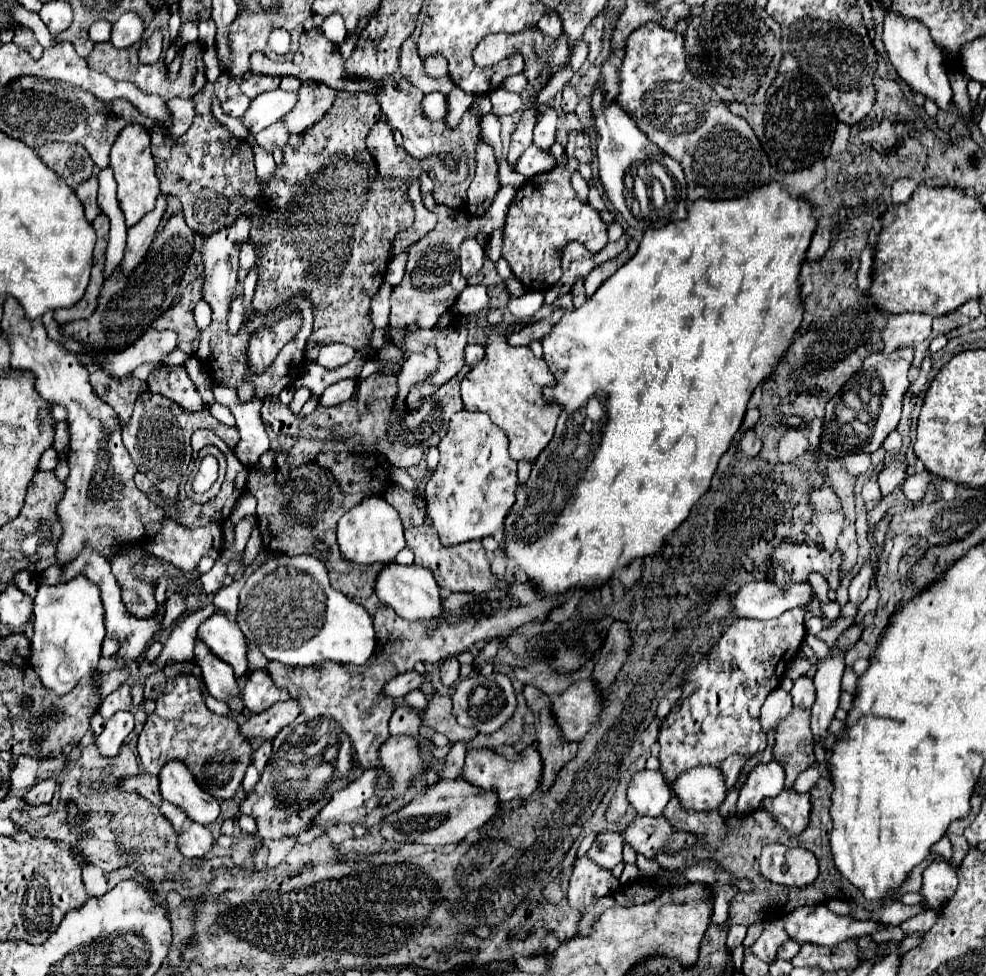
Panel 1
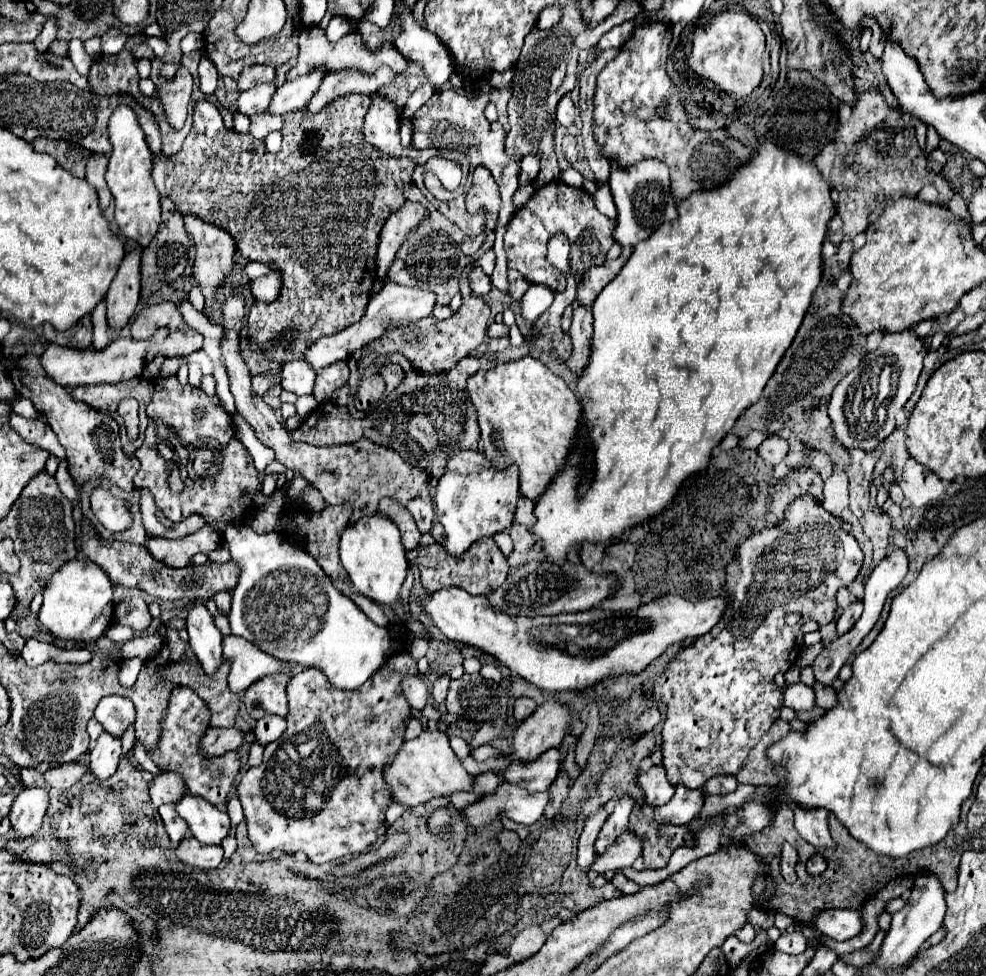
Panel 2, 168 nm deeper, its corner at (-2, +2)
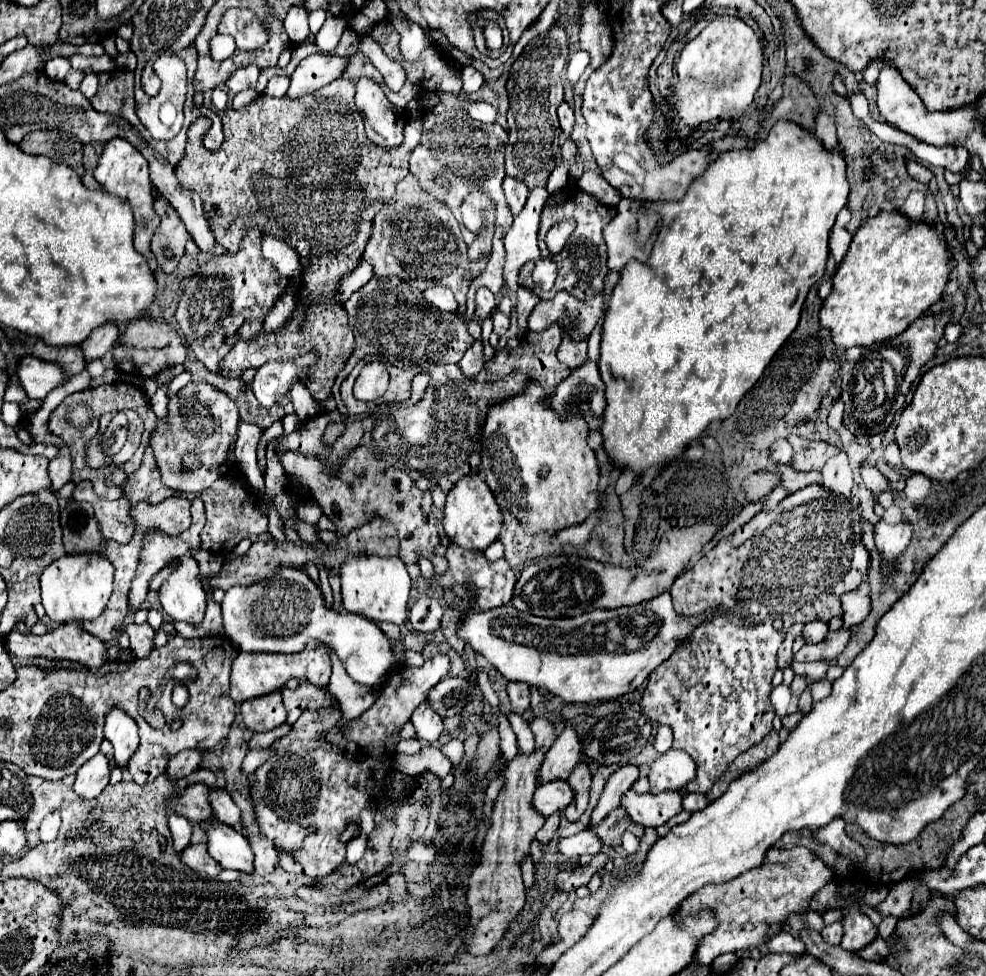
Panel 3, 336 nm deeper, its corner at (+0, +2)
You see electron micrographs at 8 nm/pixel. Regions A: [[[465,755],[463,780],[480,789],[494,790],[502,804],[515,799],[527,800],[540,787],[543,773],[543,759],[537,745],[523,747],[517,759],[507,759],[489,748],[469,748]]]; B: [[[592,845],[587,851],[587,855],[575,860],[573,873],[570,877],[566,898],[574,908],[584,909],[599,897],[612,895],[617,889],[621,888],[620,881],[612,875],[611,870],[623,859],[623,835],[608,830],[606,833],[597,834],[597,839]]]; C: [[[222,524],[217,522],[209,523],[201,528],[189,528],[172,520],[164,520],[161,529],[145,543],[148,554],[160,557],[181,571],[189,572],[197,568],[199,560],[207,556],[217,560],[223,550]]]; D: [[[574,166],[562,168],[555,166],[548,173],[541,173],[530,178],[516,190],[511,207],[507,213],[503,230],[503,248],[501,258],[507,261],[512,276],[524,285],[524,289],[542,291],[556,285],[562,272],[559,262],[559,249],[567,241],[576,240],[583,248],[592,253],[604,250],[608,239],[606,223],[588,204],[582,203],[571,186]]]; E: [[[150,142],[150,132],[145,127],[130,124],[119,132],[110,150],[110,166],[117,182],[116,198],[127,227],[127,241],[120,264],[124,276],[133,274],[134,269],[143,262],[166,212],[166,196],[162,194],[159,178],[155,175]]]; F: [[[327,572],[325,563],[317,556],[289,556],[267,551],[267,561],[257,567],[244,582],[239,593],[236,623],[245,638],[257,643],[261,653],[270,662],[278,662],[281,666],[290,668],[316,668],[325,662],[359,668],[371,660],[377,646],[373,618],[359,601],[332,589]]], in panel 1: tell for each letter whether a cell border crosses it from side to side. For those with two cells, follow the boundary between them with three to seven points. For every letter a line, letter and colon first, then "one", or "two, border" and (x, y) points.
A: one
B: two, border (587, 856), (600, 866), (610, 870)
C: one
D: one
E: two, border (161, 193), (156, 199), (154, 207), (136, 223), (127, 228)
F: one

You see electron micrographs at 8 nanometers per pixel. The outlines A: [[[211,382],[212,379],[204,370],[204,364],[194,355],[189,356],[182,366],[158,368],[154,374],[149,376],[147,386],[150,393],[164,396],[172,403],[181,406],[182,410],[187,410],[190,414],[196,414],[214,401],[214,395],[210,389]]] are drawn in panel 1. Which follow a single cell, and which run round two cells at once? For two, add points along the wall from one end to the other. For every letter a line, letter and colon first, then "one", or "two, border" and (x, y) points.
A: two, border (182, 366), (190, 380), (197, 387), (197, 391), (206, 406)

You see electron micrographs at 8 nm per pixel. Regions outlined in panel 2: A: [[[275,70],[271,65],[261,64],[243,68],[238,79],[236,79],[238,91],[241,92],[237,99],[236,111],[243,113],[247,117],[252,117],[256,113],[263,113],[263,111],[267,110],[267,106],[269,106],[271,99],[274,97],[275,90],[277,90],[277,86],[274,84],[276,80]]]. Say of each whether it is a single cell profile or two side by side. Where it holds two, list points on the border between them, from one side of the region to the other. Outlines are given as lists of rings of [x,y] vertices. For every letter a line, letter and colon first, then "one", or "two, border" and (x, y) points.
A: two, border (273, 84), (260, 82), (241, 92)

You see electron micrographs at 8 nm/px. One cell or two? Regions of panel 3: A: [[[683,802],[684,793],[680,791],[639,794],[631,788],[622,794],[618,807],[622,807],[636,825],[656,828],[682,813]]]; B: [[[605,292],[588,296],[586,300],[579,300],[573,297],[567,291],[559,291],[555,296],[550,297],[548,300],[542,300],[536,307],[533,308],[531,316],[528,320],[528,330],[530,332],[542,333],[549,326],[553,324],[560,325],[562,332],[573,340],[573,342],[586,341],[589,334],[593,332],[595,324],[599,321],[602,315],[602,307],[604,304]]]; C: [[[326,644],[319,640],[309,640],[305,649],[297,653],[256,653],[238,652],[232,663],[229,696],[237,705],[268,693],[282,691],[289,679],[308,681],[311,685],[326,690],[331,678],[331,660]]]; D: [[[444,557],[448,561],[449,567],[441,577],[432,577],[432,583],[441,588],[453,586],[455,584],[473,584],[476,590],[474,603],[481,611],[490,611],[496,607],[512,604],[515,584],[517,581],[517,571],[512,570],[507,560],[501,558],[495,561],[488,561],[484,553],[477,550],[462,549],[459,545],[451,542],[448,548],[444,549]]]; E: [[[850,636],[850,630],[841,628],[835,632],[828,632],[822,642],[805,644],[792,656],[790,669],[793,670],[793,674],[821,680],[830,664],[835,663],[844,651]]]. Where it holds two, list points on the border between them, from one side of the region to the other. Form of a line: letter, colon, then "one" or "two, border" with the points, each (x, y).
A: one
B: one
C: one
D: one
E: two, border (793, 660), (820, 660), (830, 663)

